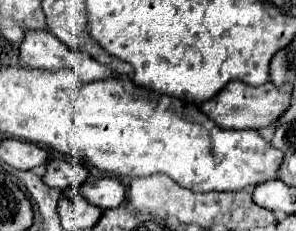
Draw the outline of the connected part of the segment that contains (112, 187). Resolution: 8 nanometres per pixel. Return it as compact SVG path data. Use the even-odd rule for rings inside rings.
M101 177L95 181L87 181L77 189L77 193L87 197L89 203L101 209L119 207L125 201L125 185L115 177Z

